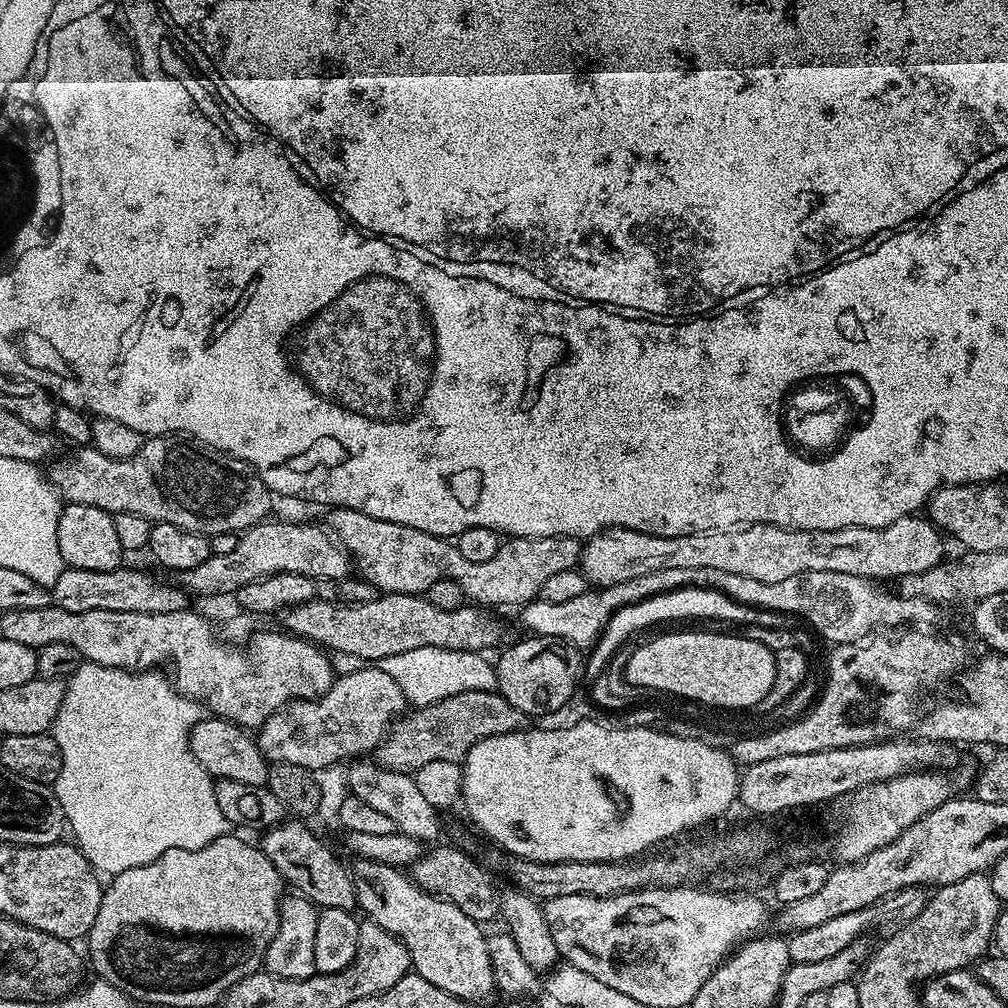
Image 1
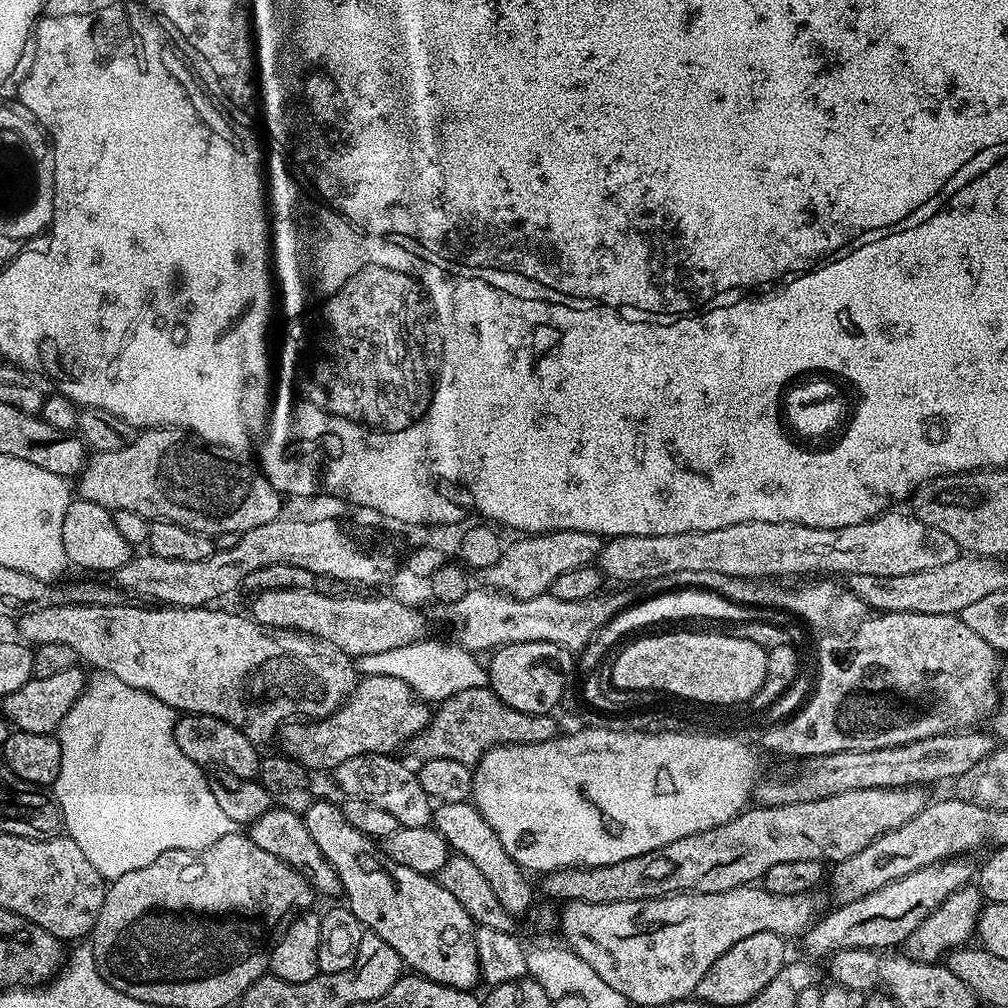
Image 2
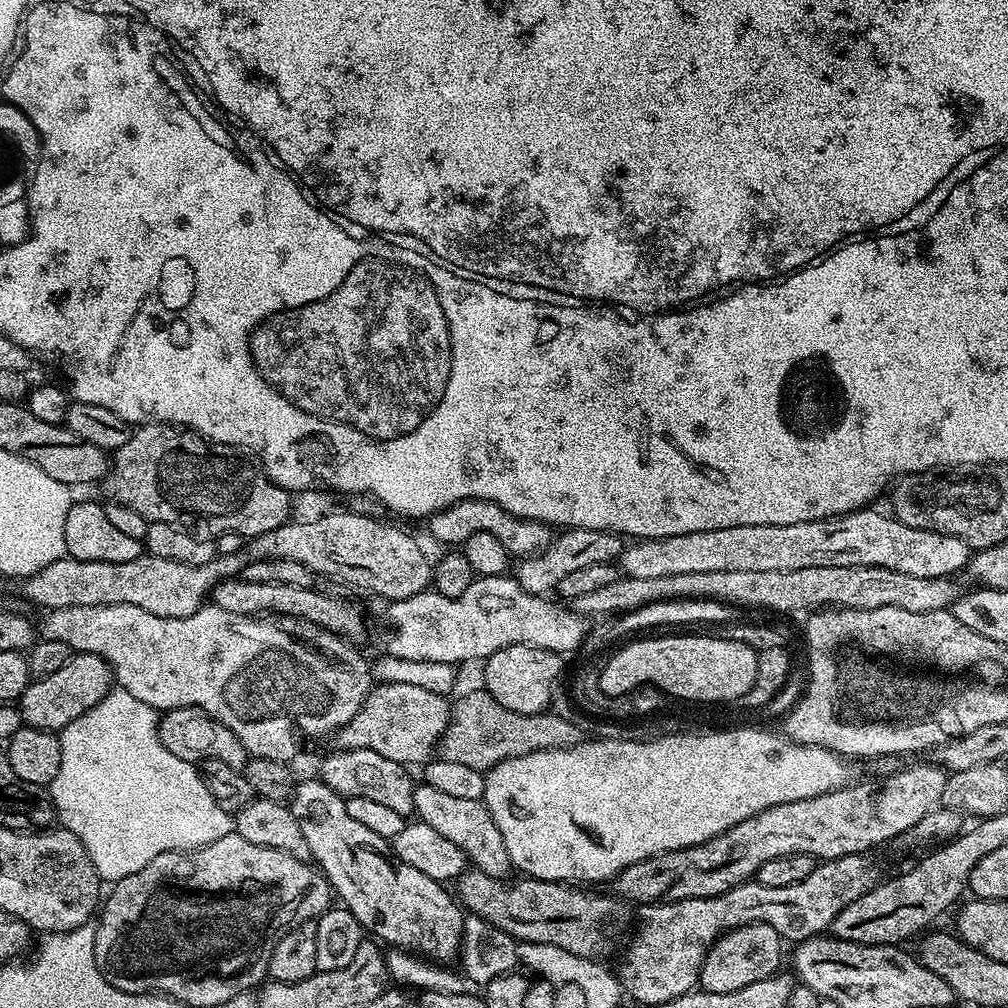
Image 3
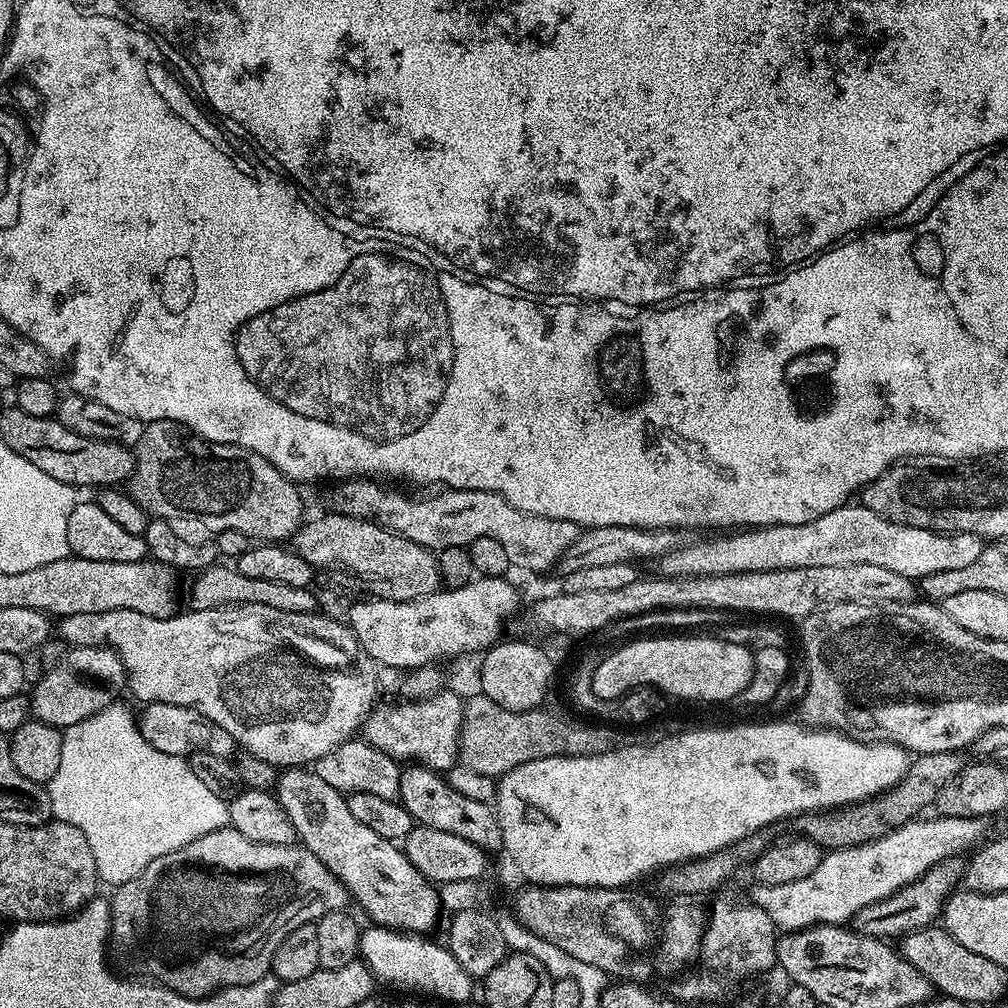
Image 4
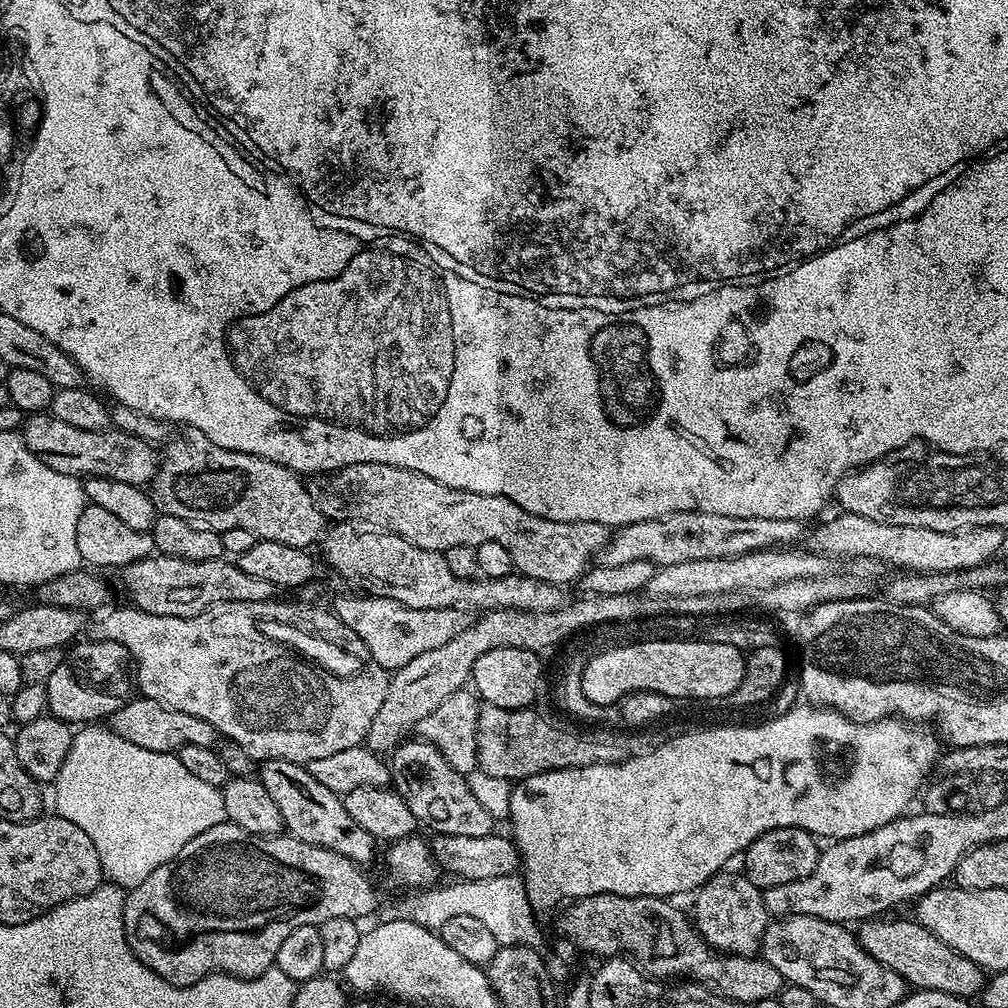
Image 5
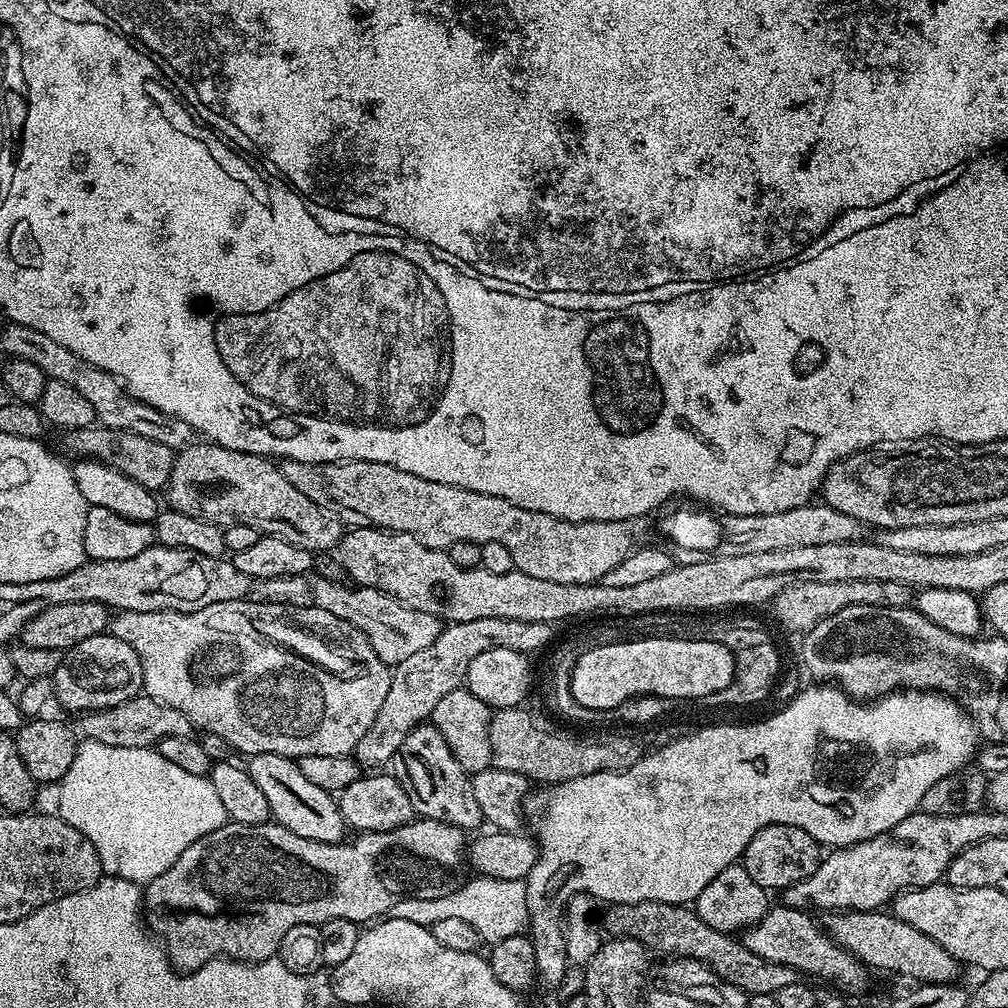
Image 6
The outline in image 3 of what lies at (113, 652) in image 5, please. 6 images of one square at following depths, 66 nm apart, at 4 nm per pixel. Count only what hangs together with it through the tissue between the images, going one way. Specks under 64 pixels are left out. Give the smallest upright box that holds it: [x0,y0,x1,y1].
[18,652,114,733]

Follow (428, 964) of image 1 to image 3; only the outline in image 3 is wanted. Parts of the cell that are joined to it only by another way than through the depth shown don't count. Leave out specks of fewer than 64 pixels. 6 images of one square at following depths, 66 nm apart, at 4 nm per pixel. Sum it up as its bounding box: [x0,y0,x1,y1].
[290,778,466,962]

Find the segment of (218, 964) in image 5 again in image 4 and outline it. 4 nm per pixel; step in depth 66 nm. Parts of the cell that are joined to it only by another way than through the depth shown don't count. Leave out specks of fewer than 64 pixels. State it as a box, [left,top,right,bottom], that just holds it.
[110,827,350,996]

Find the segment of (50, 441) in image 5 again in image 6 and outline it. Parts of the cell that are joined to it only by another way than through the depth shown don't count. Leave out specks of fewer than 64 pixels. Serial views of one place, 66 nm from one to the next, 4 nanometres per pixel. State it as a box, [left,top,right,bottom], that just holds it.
[63,426,176,493]

